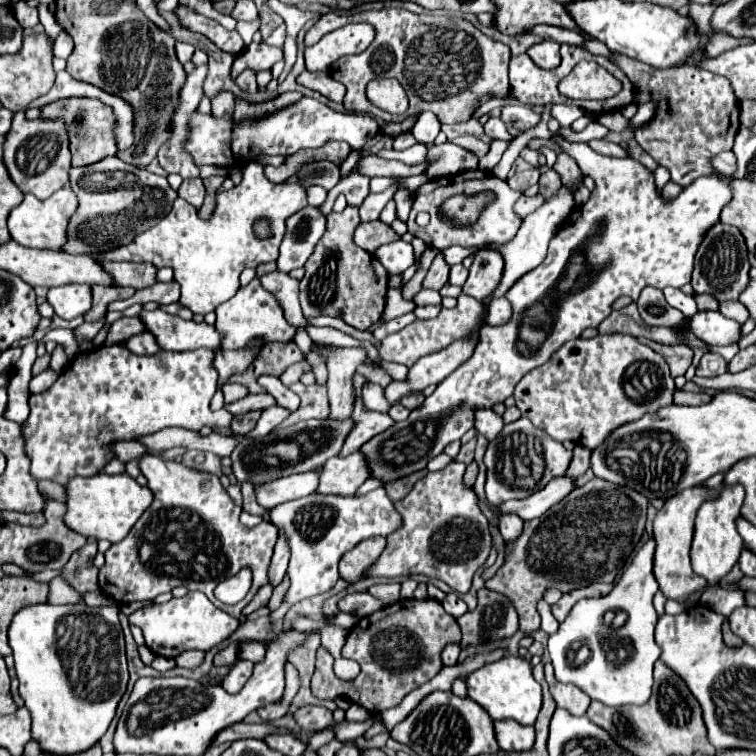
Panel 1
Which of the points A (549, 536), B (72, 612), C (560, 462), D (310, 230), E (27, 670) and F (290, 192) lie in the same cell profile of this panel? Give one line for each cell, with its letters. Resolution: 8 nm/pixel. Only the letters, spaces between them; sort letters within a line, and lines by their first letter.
A
B E
C
D
F

